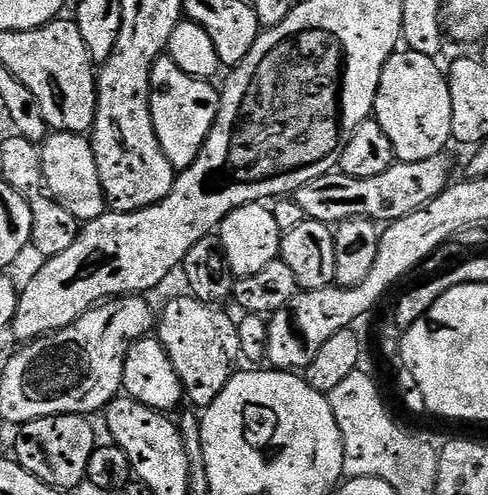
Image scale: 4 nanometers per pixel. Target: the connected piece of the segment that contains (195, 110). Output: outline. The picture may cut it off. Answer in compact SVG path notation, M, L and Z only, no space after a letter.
M162 58L155 62L149 83L149 105L159 146L175 170L184 170L201 153L217 117L218 93L207 80L196 80L179 70L175 62Z

